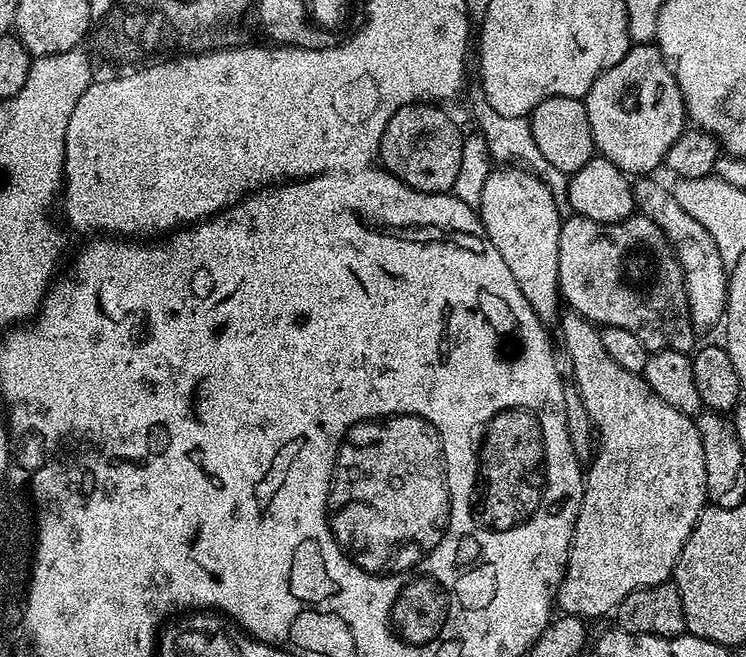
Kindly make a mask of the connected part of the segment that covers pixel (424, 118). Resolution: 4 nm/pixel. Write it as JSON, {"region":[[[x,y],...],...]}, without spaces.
{"region":[[[417,102],[402,106],[394,114],[394,118],[390,118],[390,122],[386,122],[386,130],[380,139],[379,163],[384,163],[381,165],[393,176],[397,176],[406,186],[419,192],[451,193],[459,167],[462,165],[464,136],[459,132],[457,121],[453,117],[448,117],[440,108],[443,107],[432,102]]]}

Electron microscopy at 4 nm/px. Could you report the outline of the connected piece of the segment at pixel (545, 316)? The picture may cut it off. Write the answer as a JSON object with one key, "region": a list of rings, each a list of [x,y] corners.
{"region":[[[500,166],[492,170],[486,178],[478,207],[480,221],[484,223],[490,242],[502,254],[502,262],[510,266],[510,274],[514,274],[514,282],[518,282],[518,290],[530,302],[534,314],[545,322],[555,321],[562,312],[560,295],[560,278],[558,276],[558,242],[560,241],[560,225],[562,212],[555,204],[550,189],[540,180],[535,172],[523,166]]]}

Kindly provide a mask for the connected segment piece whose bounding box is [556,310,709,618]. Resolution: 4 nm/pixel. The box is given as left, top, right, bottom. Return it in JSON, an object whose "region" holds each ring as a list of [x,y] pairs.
{"region":[[[571,310],[565,311],[559,317],[559,324],[560,336],[564,339],[564,348],[568,351],[568,360],[572,363],[571,383],[578,390],[592,419],[592,426],[598,437],[598,451],[593,455],[586,468],[584,497],[574,526],[572,548],[568,552],[568,565],[564,568],[564,581],[560,583],[560,589],[556,591],[556,604],[563,615],[590,618],[590,616],[604,616],[607,612],[608,615],[615,613],[616,609],[620,607],[620,603],[634,590],[665,583],[675,573],[678,554],[682,554],[682,546],[686,542],[686,538],[690,538],[698,518],[704,513],[706,501],[709,499],[706,486],[706,463],[697,421],[691,416],[674,410],[674,406],[670,406],[667,402],[662,402],[662,398],[658,398],[658,394],[654,394],[654,390],[650,390],[643,375],[630,370],[622,370],[622,366],[618,366],[618,362],[614,362],[614,358],[610,358],[610,354],[606,354],[606,346],[602,346],[602,338],[597,325]]]}

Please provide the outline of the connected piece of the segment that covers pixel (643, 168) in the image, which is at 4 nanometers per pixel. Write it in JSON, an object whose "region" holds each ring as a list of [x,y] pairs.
{"region":[[[633,43],[616,66],[610,66],[597,78],[588,93],[583,97],[586,114],[590,118],[590,130],[596,143],[597,153],[605,156],[614,166],[618,166],[629,177],[639,178],[652,174],[655,168],[668,159],[670,146],[678,142],[678,138],[686,130],[686,113],[682,90],[678,86],[676,76],[668,67],[668,61],[660,53],[655,43]]]}

